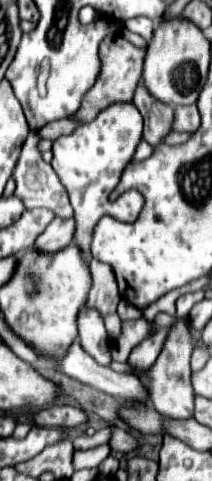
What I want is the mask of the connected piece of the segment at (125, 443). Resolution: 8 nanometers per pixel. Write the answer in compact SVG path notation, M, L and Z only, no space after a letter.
M112 425L110 429L112 429L112 437L110 437L110 443L108 443L108 445L110 445L112 451L128 453L128 451L132 451L132 449L138 447L136 439L134 439L126 429L120 429L120 427L116 427L116 425Z

